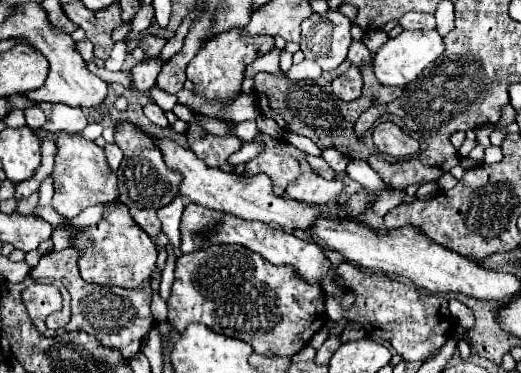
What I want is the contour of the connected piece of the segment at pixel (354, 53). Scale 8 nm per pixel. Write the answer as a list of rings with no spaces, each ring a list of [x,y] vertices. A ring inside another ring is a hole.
[[[351,41],[351,47],[349,47],[349,61],[353,63],[355,69],[371,61],[371,53],[369,53],[369,49],[367,49],[367,45],[365,45],[363,41]]]

